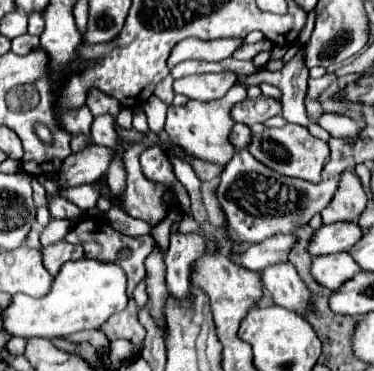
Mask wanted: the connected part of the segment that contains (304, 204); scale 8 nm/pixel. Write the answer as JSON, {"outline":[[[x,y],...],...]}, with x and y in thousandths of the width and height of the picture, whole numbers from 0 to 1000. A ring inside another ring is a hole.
{"outline":[[[642,404],[599,447],[583,496],[583,544],[604,588],[604,636],[626,658],[679,658],[738,631],[786,631],[786,620],[824,604],[840,577],[856,577],[882,550],[898,507],[898,480],[850,496],[770,480],[684,437],[663,404]]]}

